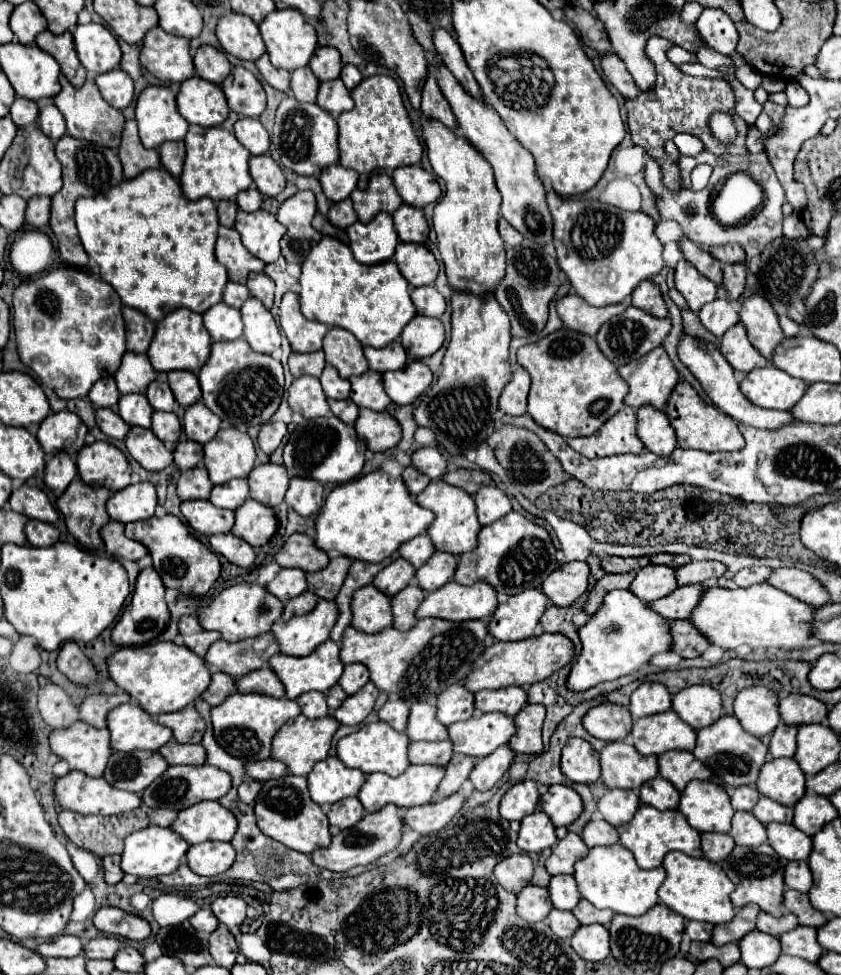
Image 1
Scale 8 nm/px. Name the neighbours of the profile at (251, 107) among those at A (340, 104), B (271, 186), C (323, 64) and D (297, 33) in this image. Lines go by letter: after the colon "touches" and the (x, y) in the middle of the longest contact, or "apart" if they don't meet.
A: apart
B: apart
C: apart
D: apart

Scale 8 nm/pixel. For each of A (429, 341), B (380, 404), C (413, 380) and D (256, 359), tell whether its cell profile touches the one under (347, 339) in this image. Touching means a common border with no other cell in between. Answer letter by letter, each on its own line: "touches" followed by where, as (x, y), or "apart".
A: apart
B: touches (359, 375)
C: apart
D: apart

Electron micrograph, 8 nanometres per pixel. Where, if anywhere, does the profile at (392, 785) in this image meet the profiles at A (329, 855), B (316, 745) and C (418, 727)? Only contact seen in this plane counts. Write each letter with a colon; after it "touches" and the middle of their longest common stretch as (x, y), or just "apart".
A: touches (383, 806)
B: apart
C: apart

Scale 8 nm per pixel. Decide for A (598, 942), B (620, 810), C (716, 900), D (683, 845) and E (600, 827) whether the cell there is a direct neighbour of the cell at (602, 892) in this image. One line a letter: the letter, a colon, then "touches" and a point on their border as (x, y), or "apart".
A: apart
B: apart
C: touches (662, 883)
D: touches (635, 858)
E: touches (603, 845)

